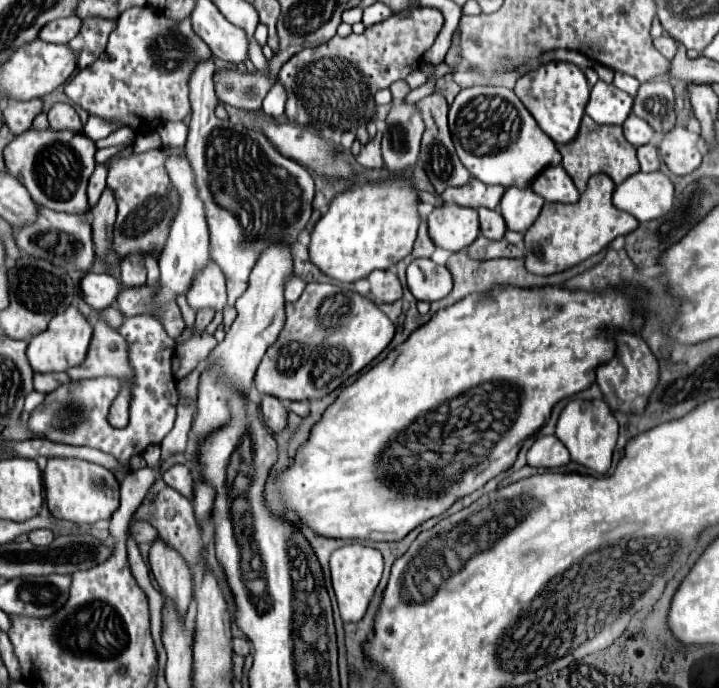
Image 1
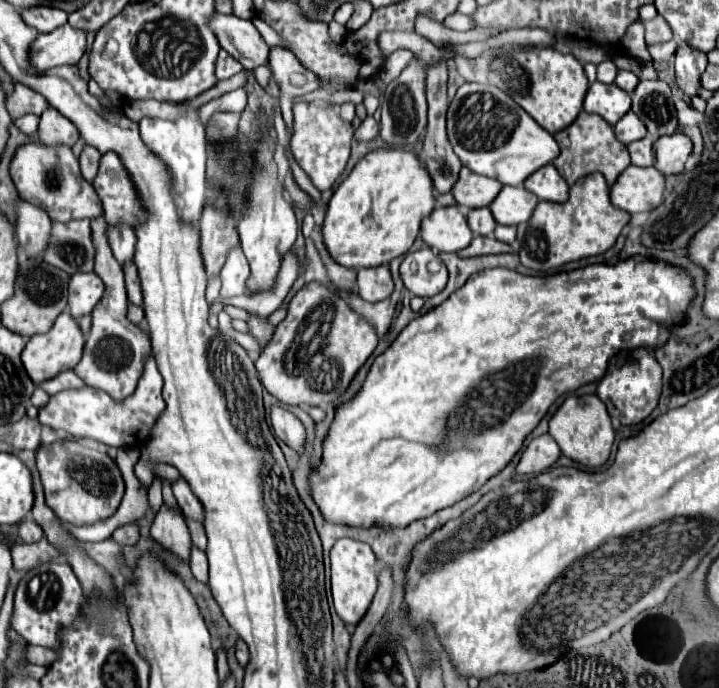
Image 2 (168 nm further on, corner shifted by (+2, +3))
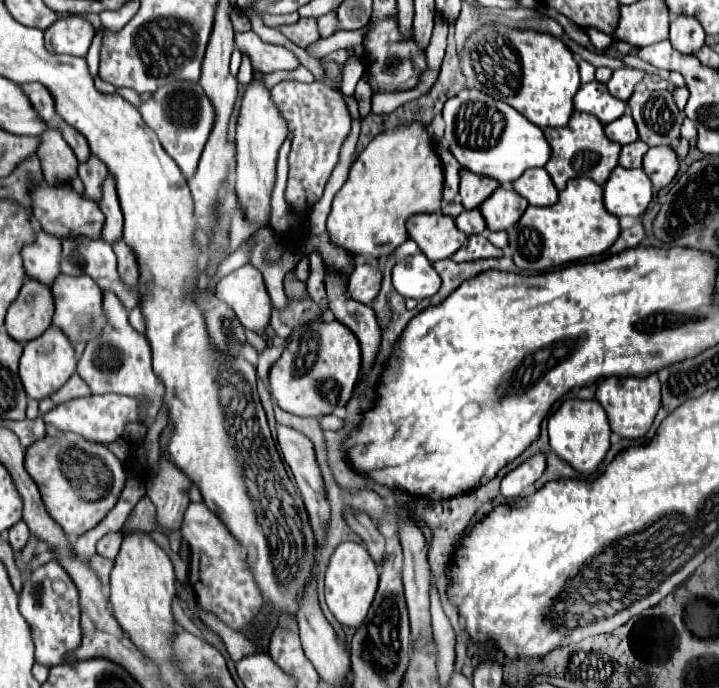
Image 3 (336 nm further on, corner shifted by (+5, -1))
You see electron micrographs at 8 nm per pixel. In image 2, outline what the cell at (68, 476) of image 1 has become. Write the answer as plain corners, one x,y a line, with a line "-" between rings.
57,440
49,446
41,446
37,450
37,470
45,488
47,506
55,512
55,516
59,516
59,520
73,526
93,524
113,516
125,492
123,478
115,460
77,442

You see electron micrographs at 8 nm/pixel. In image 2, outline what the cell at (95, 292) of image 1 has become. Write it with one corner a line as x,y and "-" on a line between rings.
91,272
91,274
73,274
69,282
69,310
73,318
81,318
83,314
89,314
95,304
101,300
105,292
103,280

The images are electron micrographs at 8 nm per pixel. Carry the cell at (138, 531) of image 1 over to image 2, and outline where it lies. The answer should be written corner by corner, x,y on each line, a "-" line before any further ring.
125,524
125,526
119,526
115,532
113,532
113,540
121,546
125,544
137,544
139,540
139,526
137,524

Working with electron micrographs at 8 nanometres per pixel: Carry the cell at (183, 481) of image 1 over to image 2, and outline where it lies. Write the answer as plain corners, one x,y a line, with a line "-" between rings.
179,478
179,480
171,482
171,488
173,488
173,494
175,494
175,498
177,498
183,514
189,516
189,518
193,518
193,520
203,520
203,506
199,504
199,500
195,498
195,494
191,492
187,480

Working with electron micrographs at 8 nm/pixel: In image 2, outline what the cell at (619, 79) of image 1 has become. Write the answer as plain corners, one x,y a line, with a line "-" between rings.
617,70
615,84
617,84
621,90
625,90
625,92
629,92
629,94
631,94
631,92
635,90
637,82
639,82
639,78
637,78
631,70

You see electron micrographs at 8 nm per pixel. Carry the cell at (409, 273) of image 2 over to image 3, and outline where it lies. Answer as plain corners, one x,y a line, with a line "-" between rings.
422,252
396,264
392,270
392,282
398,294
414,300
430,298
440,288
440,276

